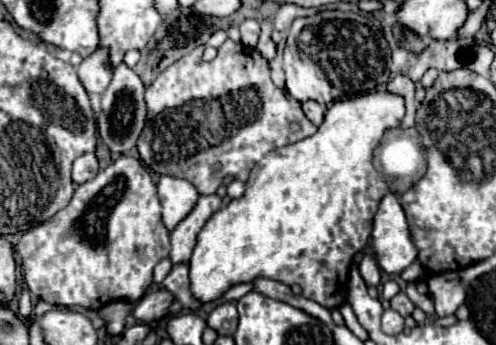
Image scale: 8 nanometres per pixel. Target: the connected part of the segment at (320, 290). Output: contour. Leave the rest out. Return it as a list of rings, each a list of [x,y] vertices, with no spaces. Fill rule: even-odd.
[[[388,90],[366,92],[350,100],[334,102],[314,136],[286,146],[282,154],[266,154],[250,172],[244,196],[218,210],[200,232],[196,250],[190,258],[192,294],[200,302],[212,302],[230,286],[264,276],[284,282],[286,286],[298,284],[306,298],[326,308],[340,308],[346,302],[348,264],[352,262],[352,256],[366,246],[378,202],[384,194],[388,194],[386,182],[372,166],[372,152],[388,128],[400,128],[402,118],[402,96],[390,94]]]

